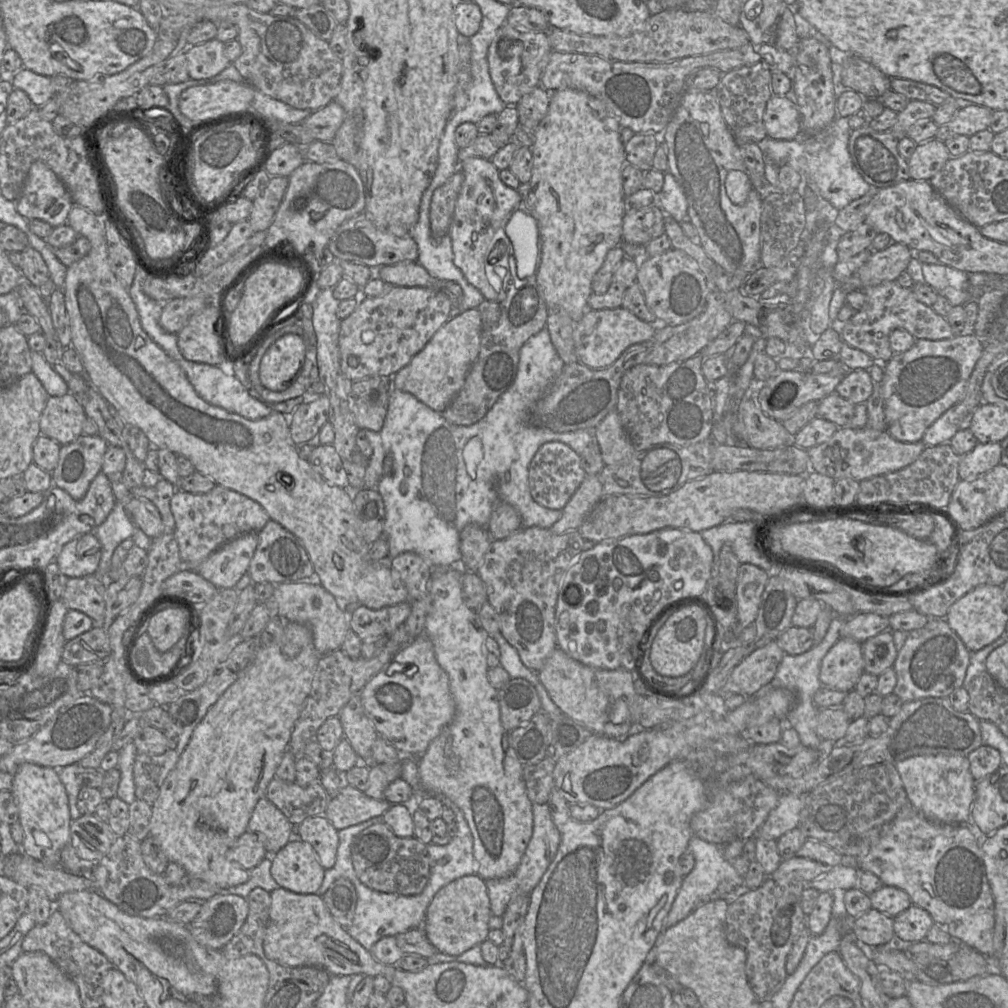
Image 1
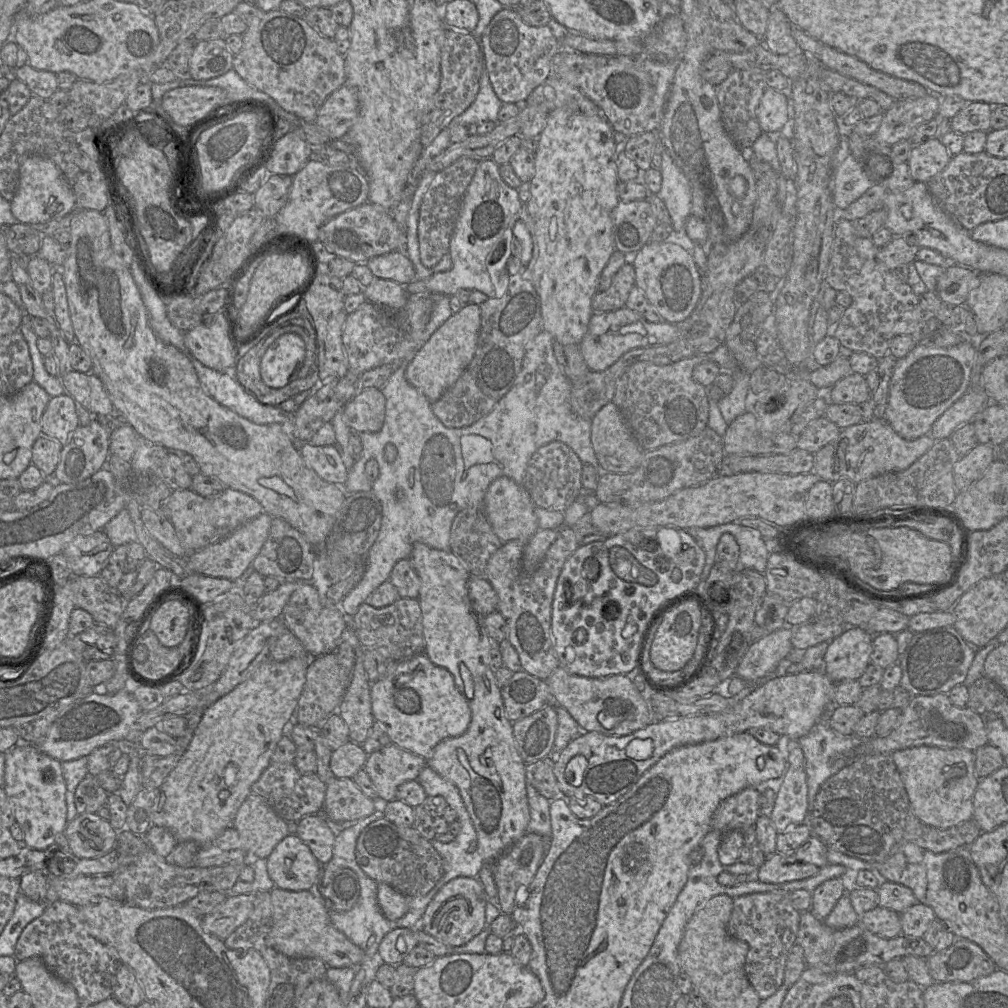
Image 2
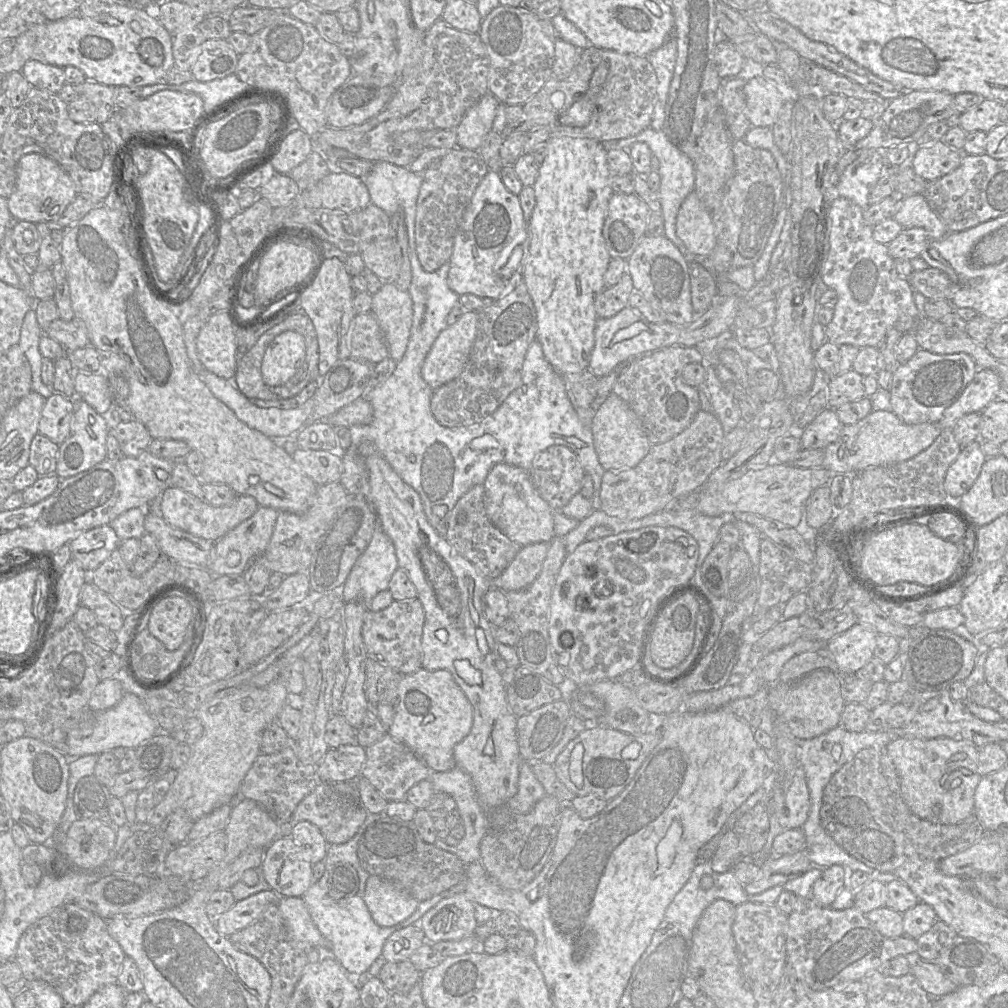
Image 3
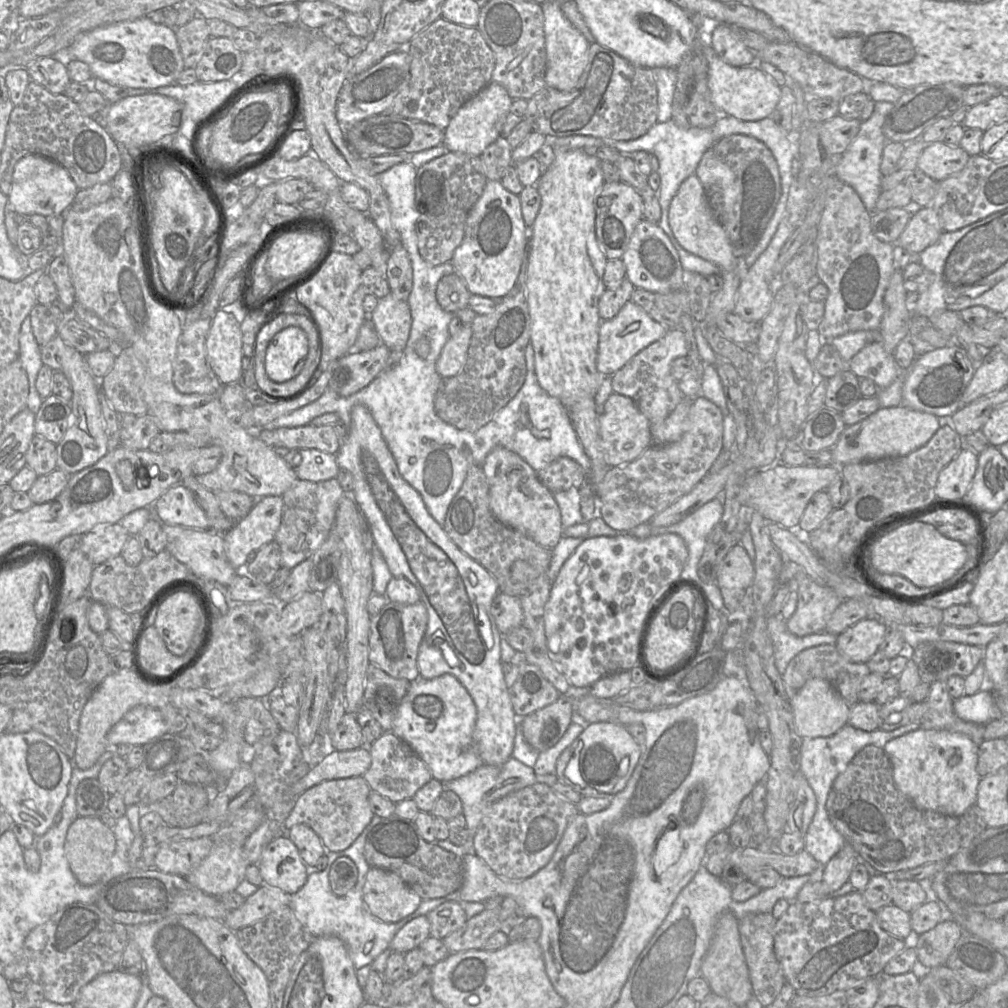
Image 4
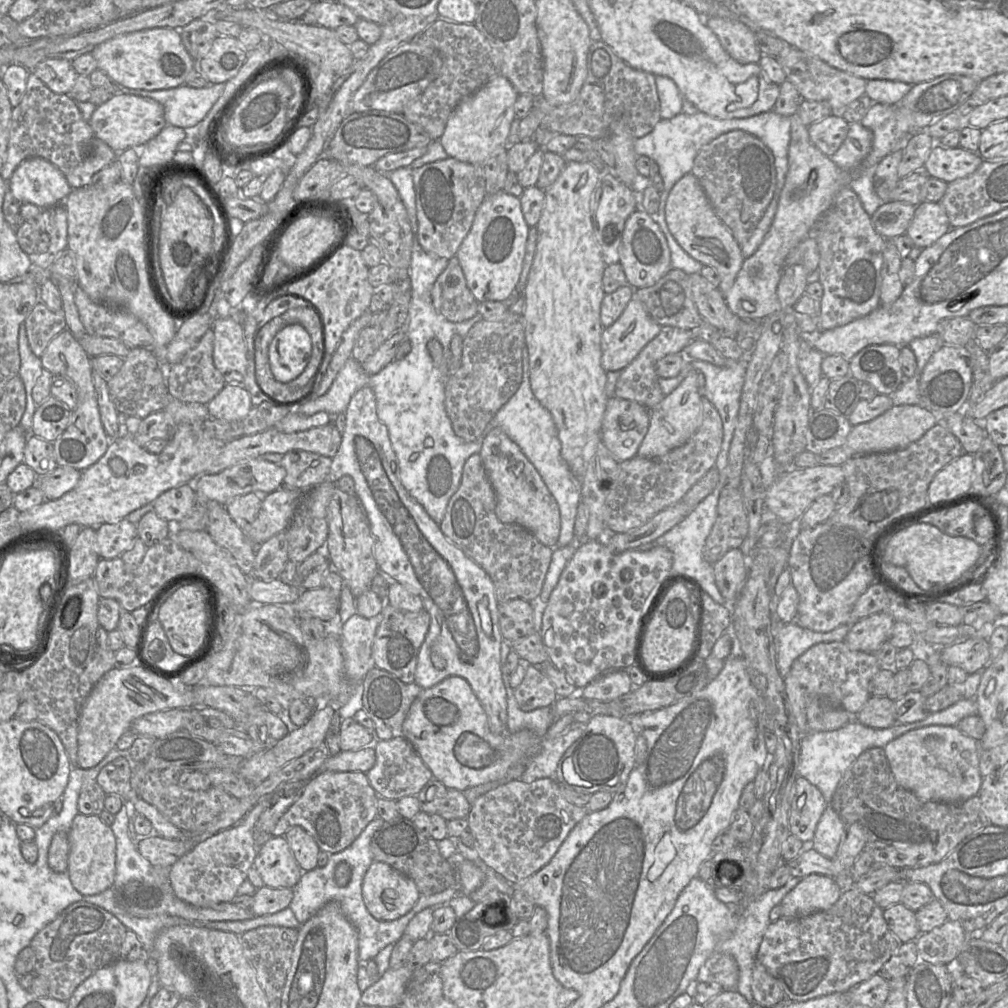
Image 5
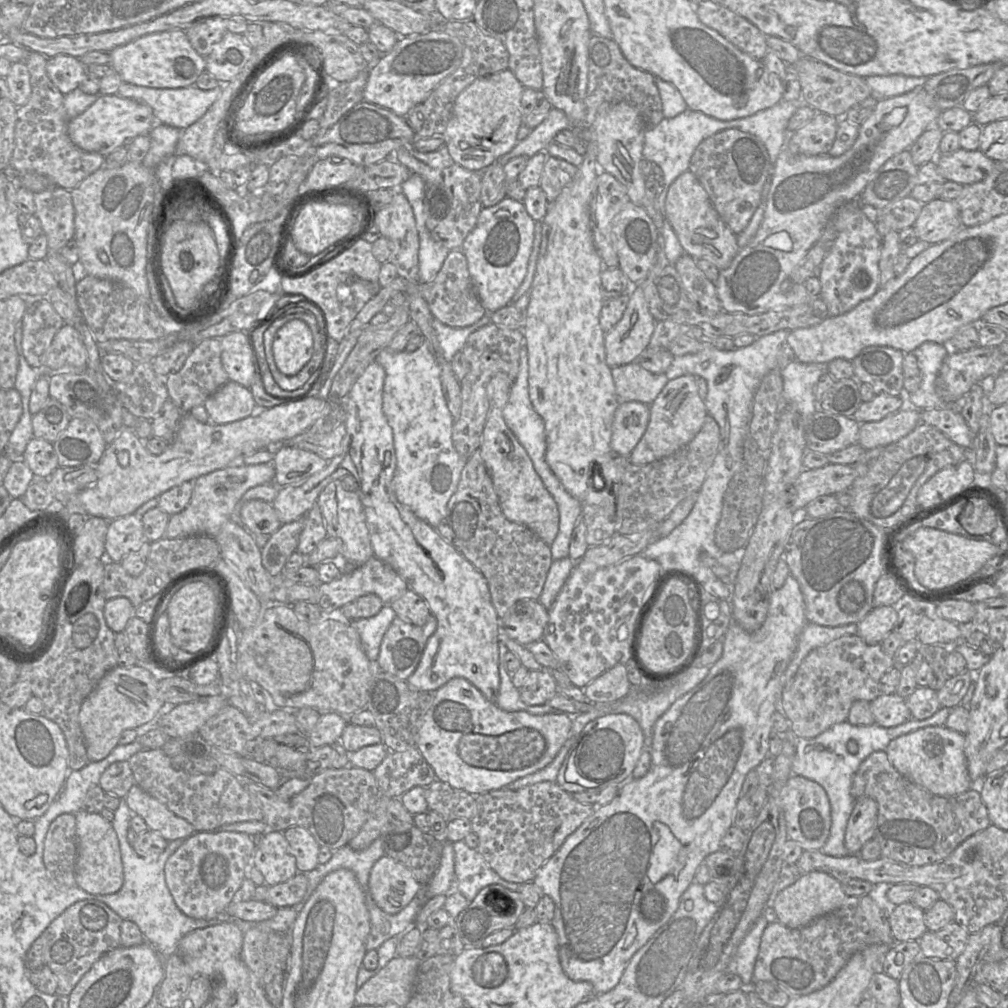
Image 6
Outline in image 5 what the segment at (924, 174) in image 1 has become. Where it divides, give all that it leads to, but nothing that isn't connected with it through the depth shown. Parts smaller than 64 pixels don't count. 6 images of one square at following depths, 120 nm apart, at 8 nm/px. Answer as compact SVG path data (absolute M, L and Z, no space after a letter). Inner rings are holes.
M936 143L923 170L930 177L950 183L970 176L983 161L976 152L968 151L960 146L946 148Z

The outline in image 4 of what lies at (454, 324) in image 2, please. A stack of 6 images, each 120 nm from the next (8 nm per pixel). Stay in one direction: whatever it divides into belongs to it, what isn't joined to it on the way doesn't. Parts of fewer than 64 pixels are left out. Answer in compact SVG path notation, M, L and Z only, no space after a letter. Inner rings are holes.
M463 324L459 333L450 336L436 362L442 378L458 375L464 368L472 337L472 324Z

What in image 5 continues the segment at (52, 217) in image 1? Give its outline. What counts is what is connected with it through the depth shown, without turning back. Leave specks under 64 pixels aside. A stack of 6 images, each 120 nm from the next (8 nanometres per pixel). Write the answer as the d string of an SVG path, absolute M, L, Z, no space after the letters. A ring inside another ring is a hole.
M41 157L22 161L14 170L8 189L20 203L32 203L42 209L63 203L73 190L64 174Z

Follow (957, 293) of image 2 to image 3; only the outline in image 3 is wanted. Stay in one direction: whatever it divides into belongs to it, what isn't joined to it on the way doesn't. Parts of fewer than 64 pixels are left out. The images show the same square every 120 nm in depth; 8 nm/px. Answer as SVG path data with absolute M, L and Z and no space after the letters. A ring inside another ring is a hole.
M928 267L921 271L913 271L908 280L913 290L927 299L943 299L951 303L952 281L945 272Z

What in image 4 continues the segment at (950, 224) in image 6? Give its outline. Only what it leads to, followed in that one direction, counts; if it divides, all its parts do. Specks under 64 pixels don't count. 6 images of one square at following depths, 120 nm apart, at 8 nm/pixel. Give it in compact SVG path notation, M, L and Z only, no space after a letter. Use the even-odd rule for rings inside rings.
M912 202L910 211L911 218L898 238L897 244L911 254L920 254L939 239L943 229L932 206L921 207Z

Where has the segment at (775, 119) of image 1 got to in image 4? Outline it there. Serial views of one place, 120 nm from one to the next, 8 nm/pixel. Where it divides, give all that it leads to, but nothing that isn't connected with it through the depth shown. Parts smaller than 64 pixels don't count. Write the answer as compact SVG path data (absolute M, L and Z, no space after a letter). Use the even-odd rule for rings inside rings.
M712 46L703 48L708 60L708 88L711 101L722 113L744 121L771 117L781 96L779 87L761 68L735 67L724 62Z

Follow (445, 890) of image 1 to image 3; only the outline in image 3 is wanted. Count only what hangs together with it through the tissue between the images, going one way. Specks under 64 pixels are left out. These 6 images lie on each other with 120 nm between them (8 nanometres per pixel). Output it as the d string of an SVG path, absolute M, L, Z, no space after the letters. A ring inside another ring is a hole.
M465 893L438 902L419 921L426 941L460 940L474 934L478 926L475 904L478 903L472 902Z

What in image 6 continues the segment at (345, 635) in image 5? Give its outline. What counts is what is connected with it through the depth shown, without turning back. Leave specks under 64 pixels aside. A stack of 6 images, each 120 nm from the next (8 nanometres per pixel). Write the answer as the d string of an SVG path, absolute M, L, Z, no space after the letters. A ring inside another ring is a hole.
M384 605L375 616L350 621L359 635L366 656L371 662L377 662L383 636L395 617L396 613L392 607Z

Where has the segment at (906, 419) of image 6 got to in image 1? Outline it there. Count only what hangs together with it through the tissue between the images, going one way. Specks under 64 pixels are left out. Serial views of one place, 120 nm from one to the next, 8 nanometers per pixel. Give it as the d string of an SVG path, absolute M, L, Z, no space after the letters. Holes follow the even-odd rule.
M840 427L826 442L807 450L811 460L811 471L829 476L835 480L851 477L857 481L900 470L913 463L926 449L922 441L901 442L886 430L878 431L868 427L852 429Z

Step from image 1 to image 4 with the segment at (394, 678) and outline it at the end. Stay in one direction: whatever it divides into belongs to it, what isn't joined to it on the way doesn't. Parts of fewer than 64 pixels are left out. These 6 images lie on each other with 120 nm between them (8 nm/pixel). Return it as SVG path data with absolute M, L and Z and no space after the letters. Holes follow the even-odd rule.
M449 673L433 679L419 677L411 683L394 717L392 732L411 746L440 782L457 779L483 765L473 739L477 709L463 684Z

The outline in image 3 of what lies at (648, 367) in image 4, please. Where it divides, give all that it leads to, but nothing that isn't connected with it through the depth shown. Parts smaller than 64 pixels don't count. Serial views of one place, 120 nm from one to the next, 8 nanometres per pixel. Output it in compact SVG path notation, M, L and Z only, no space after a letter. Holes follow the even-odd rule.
M674 345L633 358L618 375L612 392L623 399L638 416L651 445L664 443L682 432L701 410L698 390L683 380L682 372L687 364L701 363L703 360L704 354L699 347Z

